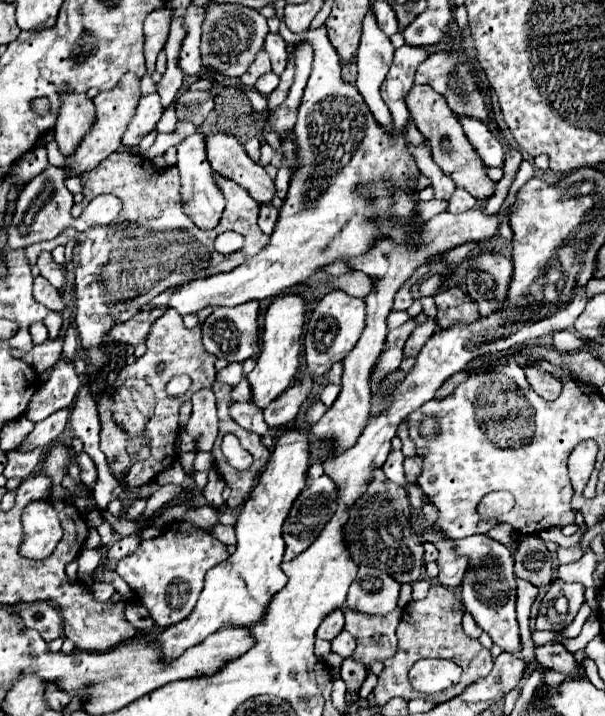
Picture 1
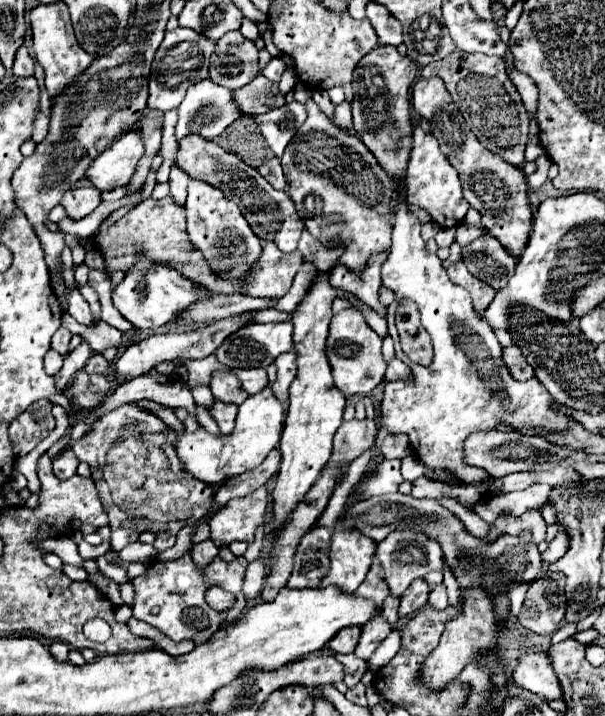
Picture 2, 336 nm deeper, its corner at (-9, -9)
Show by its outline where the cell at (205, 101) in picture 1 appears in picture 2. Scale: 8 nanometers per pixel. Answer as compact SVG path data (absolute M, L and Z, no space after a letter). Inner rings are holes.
M258 75L246 87L234 91L234 103L244 115L260 115L270 109L282 107L284 97L278 91L278 83L272 83L266 77Z

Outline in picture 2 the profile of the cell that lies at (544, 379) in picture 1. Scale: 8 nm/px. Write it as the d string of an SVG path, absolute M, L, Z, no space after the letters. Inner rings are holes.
M516 345L504 347L504 363L516 381L534 379L534 369L526 363L526 357L522 355L520 347L516 347Z

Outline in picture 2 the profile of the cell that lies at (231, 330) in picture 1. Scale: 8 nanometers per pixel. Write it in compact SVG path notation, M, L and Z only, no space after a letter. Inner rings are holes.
M270 323L270 325L244 325L242 329L238 329L236 333L232 333L230 337L226 337L226 341L216 349L216 357L220 363L224 363L226 367L232 369L256 369L262 367L266 369L270 363L274 363L274 359L280 353L292 351L294 349L294 341L292 341L292 323Z

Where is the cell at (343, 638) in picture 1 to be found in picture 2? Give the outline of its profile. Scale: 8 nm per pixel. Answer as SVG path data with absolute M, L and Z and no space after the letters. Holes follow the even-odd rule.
M374 617L374 621L368 621L362 627L362 635L360 635L360 643L354 649L354 655L368 661L372 657L372 653L378 649L378 645L388 637L390 633L390 625L386 623L384 617Z

